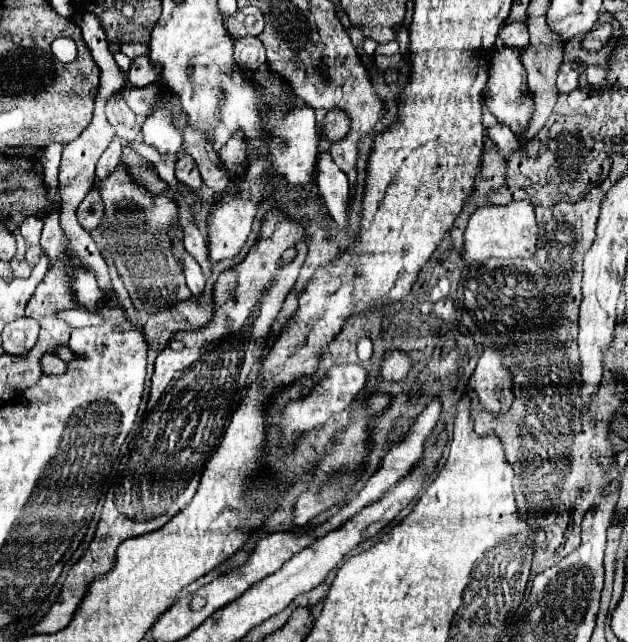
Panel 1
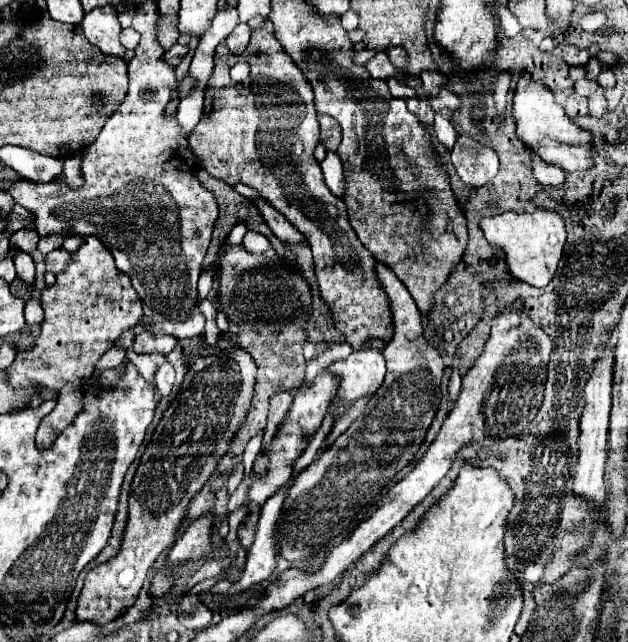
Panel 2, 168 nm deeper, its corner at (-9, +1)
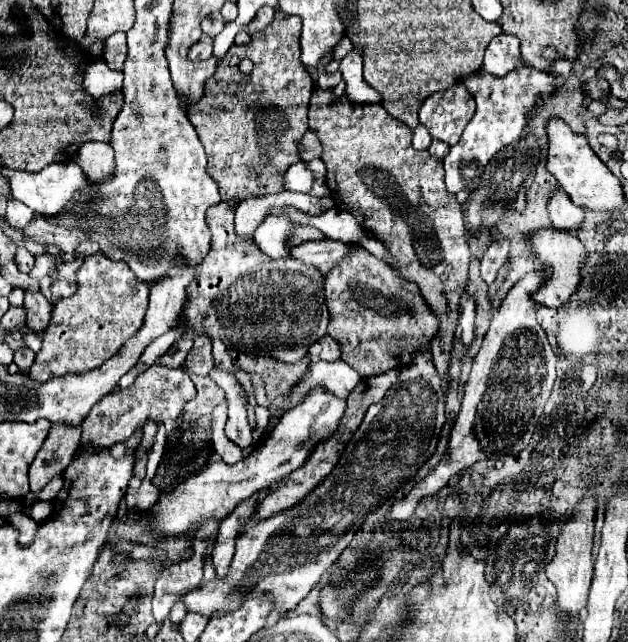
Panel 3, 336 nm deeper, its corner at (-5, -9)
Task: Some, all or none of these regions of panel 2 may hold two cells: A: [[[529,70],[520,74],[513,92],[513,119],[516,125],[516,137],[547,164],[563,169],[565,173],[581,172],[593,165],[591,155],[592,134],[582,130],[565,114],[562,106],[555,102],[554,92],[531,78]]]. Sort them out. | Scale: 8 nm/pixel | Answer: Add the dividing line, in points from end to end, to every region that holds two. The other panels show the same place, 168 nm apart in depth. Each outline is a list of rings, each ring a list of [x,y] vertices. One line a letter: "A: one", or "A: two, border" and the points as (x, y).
A: one

